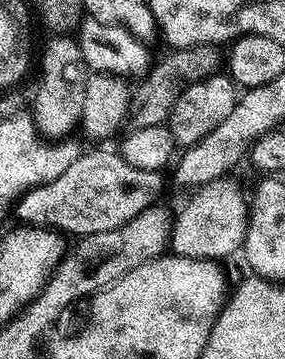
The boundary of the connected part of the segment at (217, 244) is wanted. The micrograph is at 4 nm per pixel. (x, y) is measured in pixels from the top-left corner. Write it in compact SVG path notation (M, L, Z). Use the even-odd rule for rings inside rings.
M233 178L207 182L190 196L193 197L182 206L181 213L174 215L171 220L171 235L167 244L172 255L184 259L221 262L224 256L232 252L240 253L249 225L249 205L246 197L241 197Z

